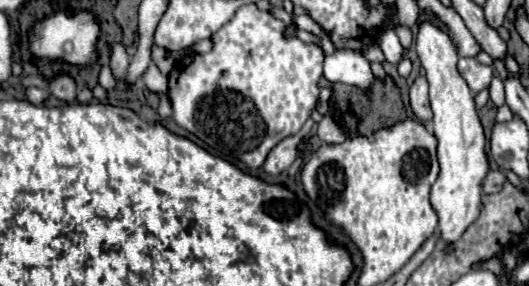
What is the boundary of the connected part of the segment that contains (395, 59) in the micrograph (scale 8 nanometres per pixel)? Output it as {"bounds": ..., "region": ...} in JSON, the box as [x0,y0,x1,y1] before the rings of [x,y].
{"bounds":[378,29,402,65],"region":[[[394,29],[382,31],[382,35],[378,39],[378,45],[384,51],[384,57],[386,57],[388,63],[394,63],[394,65],[400,63],[400,59],[402,59],[402,45],[400,45]]]}

